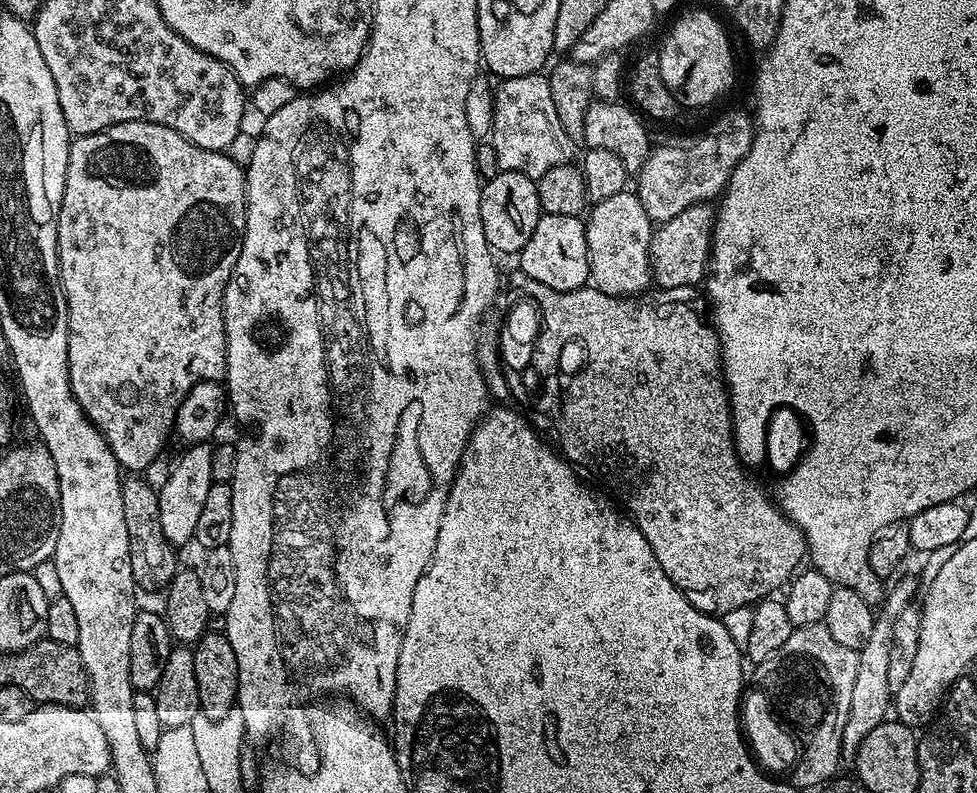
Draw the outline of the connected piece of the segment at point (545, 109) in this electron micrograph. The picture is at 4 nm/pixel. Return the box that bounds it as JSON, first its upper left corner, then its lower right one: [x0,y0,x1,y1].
[492,75,578,182]

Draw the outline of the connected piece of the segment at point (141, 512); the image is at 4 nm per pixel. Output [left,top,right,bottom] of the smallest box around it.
[124,474,178,589]

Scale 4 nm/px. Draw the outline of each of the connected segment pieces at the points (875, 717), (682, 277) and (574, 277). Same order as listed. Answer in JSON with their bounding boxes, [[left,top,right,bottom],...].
[[842,576,918,762],[650,203,714,287],[518,214,589,290]]

